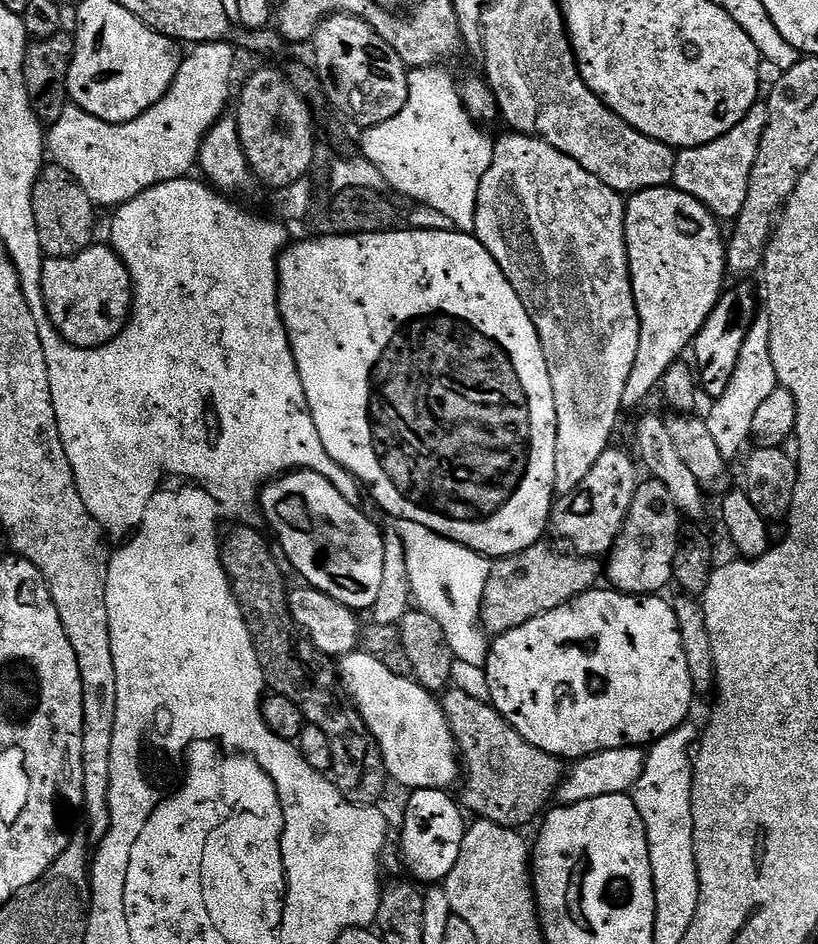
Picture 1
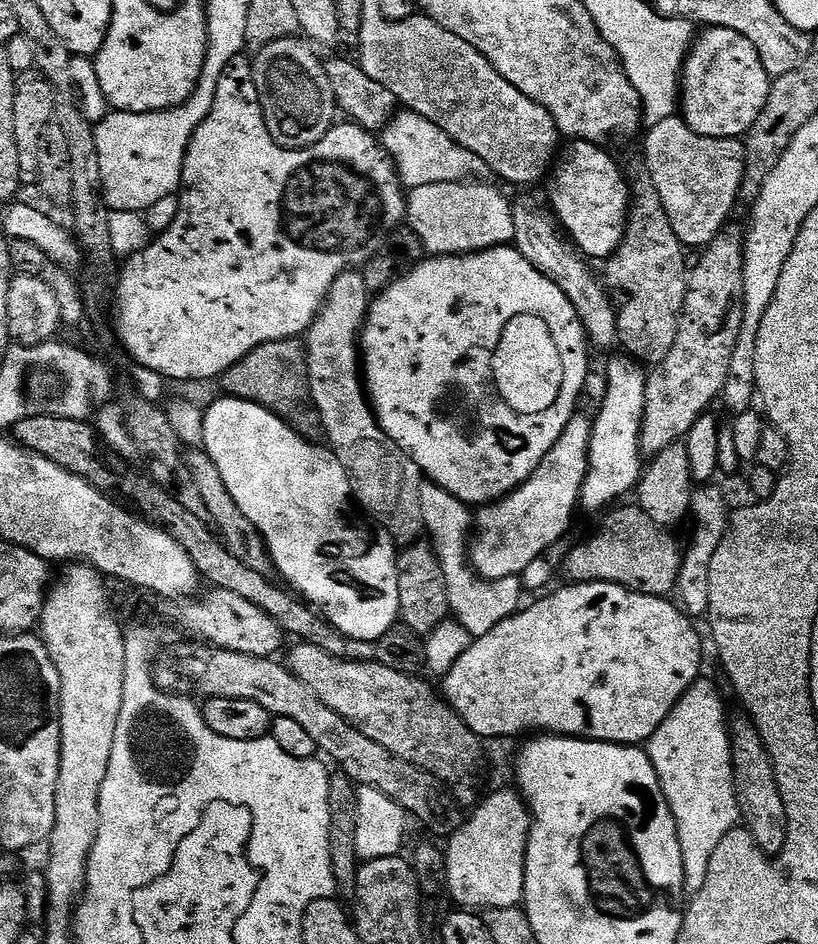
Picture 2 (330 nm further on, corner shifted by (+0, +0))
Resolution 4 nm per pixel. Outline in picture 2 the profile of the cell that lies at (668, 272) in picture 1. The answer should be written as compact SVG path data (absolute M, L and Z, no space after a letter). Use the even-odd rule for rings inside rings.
M573 140L565 143L559 149L546 180L546 183L548 182L548 200L552 203L551 215L558 221L559 227L566 233L567 239L592 262L595 260L603 262L616 253L624 237L624 228L628 225L629 183L621 165L619 168L615 158L604 151L608 150L601 145L592 144L588 140Z

